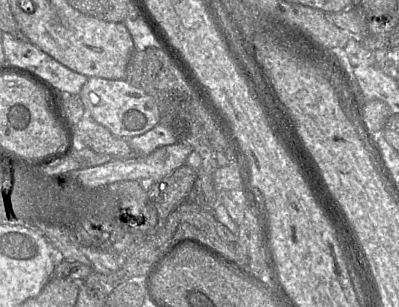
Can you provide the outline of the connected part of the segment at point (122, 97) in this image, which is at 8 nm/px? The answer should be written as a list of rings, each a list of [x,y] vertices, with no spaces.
[[[88,77],[79,96],[92,119],[116,137],[129,139],[139,136],[160,123],[160,111],[155,99],[124,79]]]

